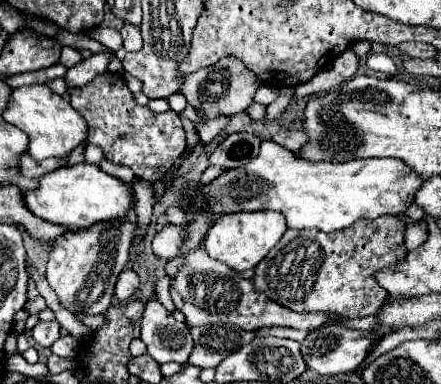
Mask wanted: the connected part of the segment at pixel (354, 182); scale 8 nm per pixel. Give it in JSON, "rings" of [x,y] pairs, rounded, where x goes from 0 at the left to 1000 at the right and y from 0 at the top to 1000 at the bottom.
{"rings":[[[608,365],[594,370],[590,406],[562,432],[517,443],[485,474],[458,484],[458,495],[481,505],[476,547],[490,552],[485,568],[549,547],[630,547],[649,563],[653,594],[757,604],[794,594],[816,568],[848,573],[875,557],[912,557],[934,531],[952,484],[957,469],[916,422],[902,422],[902,411],[834,411],[776,427],[698,422]]]}

